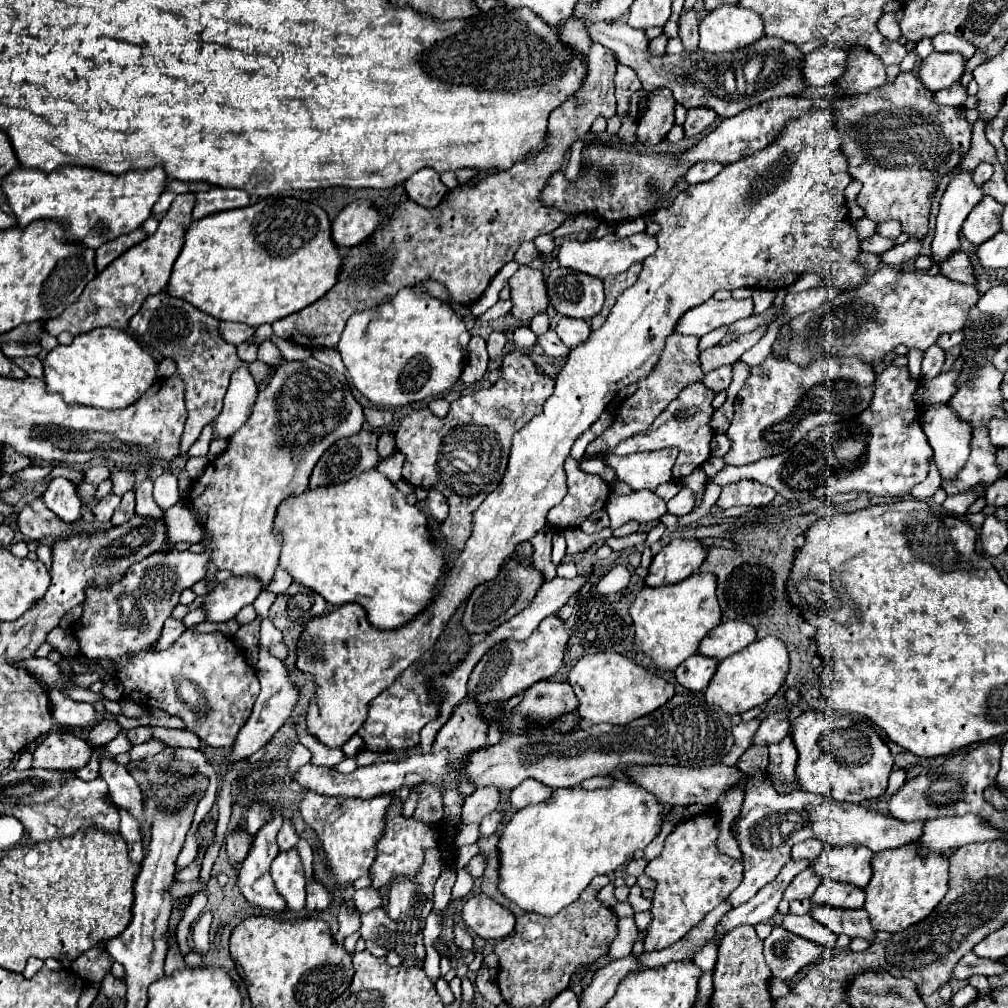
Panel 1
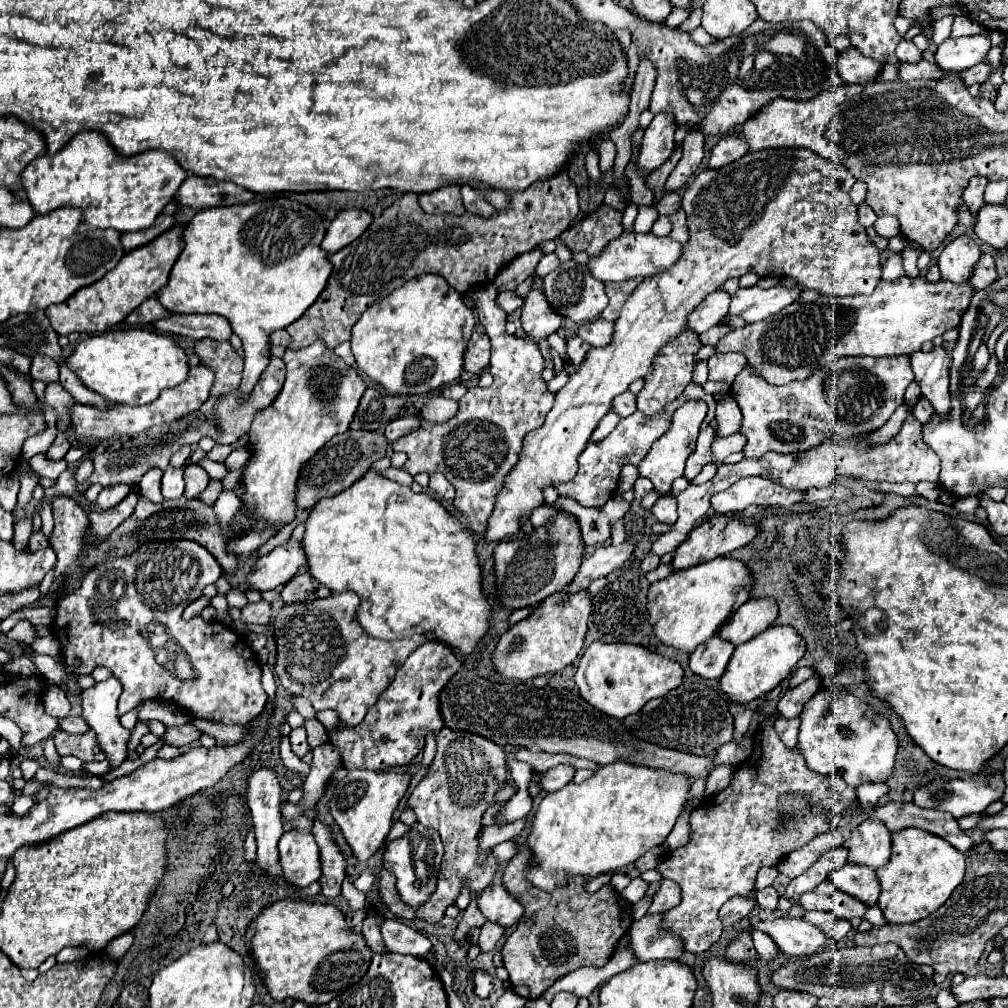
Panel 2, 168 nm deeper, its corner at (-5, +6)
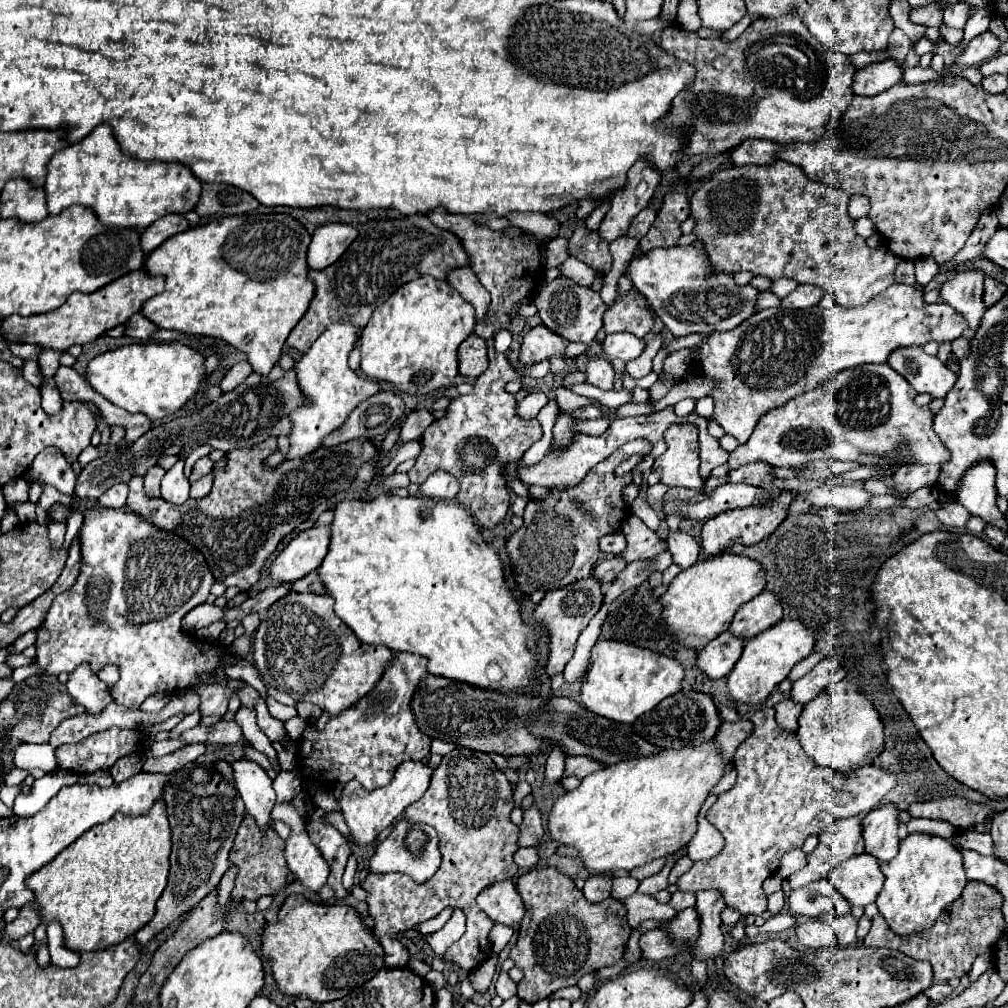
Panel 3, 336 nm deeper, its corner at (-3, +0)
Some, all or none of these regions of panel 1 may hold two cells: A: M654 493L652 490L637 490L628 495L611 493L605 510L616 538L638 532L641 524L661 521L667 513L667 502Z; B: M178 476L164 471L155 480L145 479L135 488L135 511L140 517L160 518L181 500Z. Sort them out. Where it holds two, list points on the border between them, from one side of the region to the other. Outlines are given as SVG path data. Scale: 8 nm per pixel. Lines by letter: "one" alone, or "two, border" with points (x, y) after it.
A: two, border (641, 523), (635, 520), (628, 520), (614, 529)
B: two, border (153, 481), (153, 498), (156, 504), (164, 511)

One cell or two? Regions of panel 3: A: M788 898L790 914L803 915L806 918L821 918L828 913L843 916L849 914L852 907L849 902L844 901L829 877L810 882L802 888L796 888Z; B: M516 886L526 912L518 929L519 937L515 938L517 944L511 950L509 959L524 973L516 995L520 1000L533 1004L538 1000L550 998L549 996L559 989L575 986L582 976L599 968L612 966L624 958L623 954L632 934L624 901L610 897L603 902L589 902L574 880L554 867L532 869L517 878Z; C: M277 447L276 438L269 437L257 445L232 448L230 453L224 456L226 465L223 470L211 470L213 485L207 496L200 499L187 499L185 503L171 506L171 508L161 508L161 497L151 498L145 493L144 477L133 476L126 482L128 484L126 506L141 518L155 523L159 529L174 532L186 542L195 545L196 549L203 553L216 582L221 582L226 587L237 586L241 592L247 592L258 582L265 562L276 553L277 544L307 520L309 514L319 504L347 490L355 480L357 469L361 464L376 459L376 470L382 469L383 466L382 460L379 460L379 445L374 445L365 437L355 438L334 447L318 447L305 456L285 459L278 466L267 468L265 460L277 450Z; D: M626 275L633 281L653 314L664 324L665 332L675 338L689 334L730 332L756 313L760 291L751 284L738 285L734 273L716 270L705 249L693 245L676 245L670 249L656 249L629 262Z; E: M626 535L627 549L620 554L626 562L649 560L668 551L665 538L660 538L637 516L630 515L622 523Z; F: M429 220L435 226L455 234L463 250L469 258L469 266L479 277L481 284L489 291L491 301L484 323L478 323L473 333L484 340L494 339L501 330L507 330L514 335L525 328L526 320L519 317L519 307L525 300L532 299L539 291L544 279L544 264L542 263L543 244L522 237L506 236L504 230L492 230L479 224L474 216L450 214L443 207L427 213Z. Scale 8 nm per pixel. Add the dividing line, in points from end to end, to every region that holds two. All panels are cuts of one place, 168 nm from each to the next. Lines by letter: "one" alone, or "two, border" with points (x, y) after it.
A: one
B: one
C: one
D: one
E: one
F: one

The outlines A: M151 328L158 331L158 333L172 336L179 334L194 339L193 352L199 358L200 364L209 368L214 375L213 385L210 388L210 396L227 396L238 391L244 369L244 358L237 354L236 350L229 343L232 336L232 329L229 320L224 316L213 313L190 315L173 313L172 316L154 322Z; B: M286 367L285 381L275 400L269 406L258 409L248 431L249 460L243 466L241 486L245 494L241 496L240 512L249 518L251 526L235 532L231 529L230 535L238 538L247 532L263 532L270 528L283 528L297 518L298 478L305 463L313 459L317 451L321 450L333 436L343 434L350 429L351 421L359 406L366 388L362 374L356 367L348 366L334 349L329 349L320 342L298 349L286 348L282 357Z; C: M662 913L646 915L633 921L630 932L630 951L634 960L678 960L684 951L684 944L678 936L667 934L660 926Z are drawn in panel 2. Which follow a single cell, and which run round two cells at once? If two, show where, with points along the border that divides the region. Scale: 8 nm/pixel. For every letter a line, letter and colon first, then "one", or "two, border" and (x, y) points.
A: two, border (194, 339), (207, 336), (217, 340), (228, 341)
B: one
C: one

